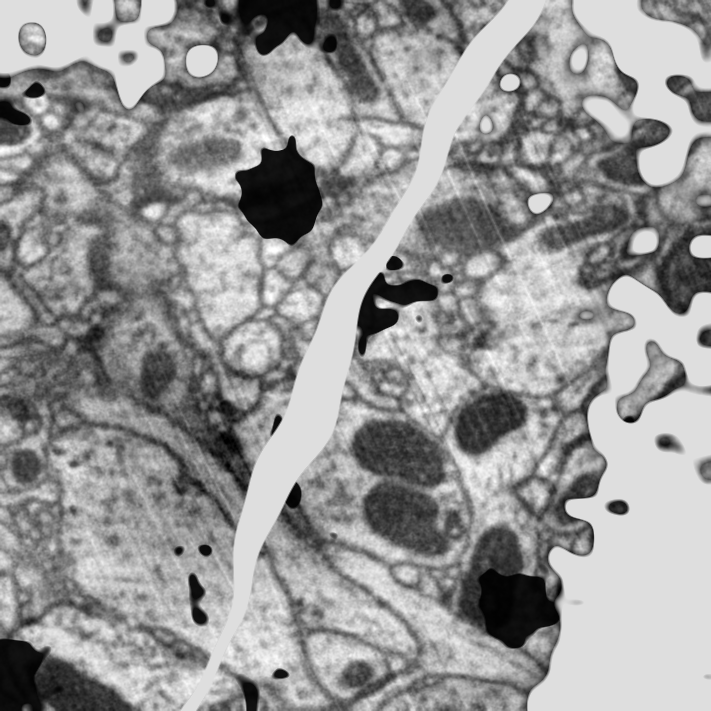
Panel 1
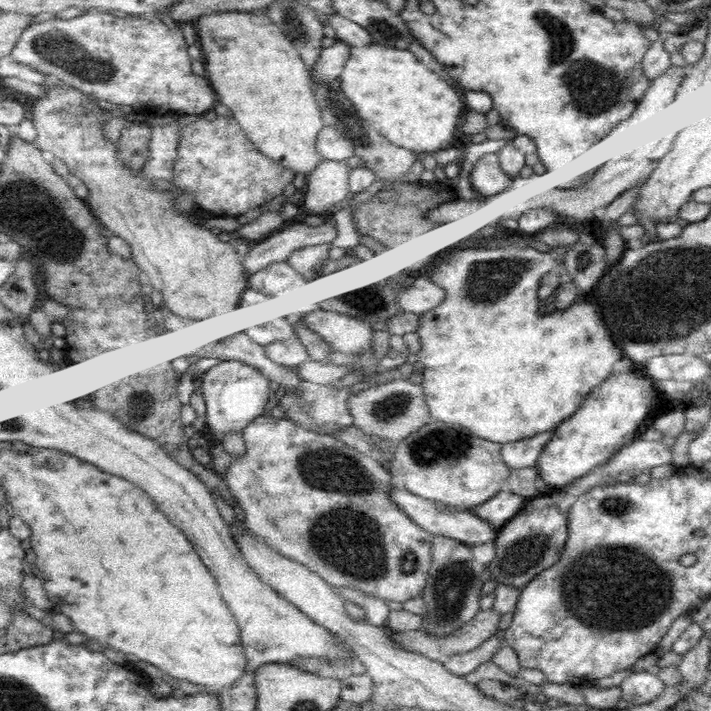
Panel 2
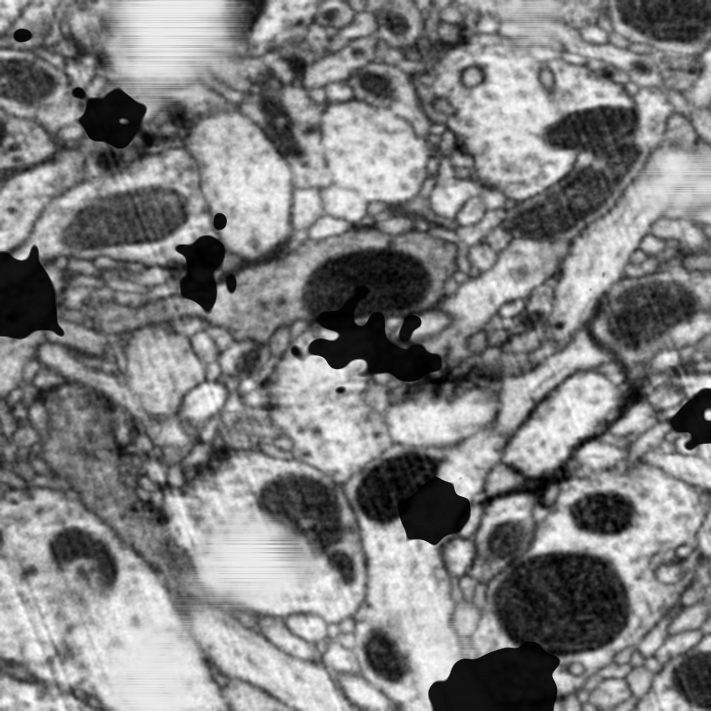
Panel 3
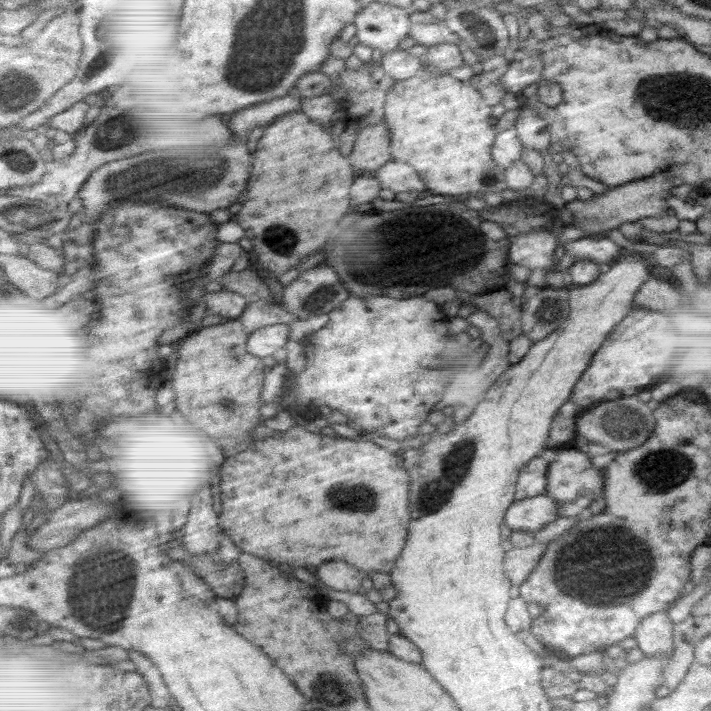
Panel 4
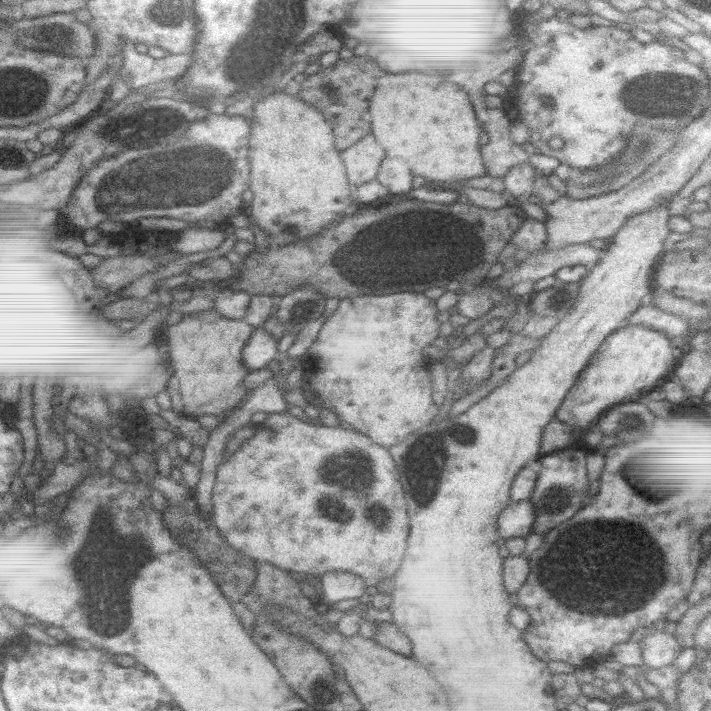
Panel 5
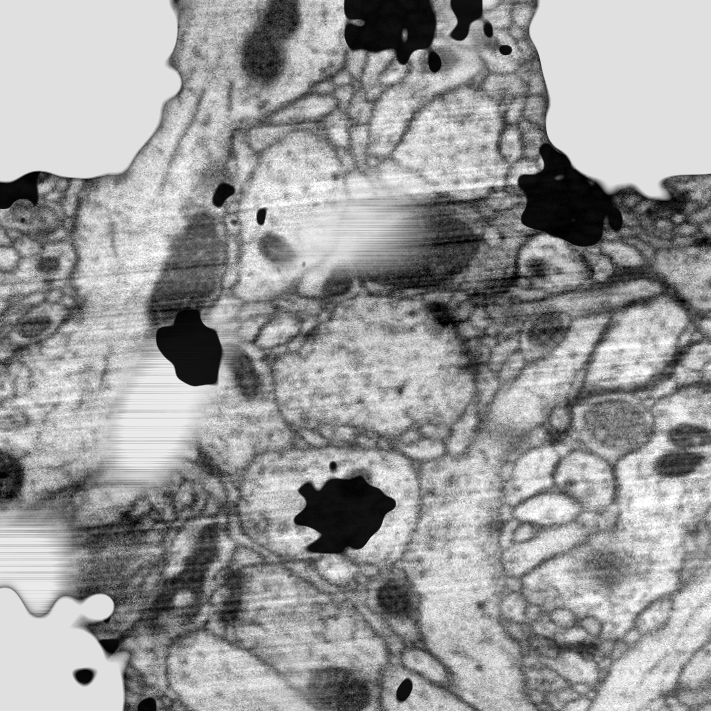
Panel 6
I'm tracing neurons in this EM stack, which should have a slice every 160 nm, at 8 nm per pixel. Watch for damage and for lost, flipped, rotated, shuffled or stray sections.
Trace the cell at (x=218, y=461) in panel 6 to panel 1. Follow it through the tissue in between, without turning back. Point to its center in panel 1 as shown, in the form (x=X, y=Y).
(x=221, y=263)

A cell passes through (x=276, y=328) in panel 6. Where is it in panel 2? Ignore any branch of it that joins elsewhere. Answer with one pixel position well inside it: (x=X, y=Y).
(x=234, y=393)

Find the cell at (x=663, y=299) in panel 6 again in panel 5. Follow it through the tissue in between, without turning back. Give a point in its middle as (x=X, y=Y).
(x=635, y=360)

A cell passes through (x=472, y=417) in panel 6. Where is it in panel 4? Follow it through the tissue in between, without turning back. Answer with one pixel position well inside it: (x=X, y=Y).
(x=467, y=389)

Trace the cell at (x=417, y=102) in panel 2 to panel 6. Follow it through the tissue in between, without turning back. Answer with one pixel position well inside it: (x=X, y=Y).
(x=453, y=141)

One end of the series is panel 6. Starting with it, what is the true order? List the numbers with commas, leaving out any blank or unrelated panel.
6, 4, 5, 3, 1, 2

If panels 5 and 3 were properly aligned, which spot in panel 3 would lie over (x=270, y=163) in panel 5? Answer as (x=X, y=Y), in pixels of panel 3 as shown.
(x=225, y=199)

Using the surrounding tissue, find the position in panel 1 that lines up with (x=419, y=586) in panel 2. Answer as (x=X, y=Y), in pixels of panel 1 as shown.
(x=469, y=555)

